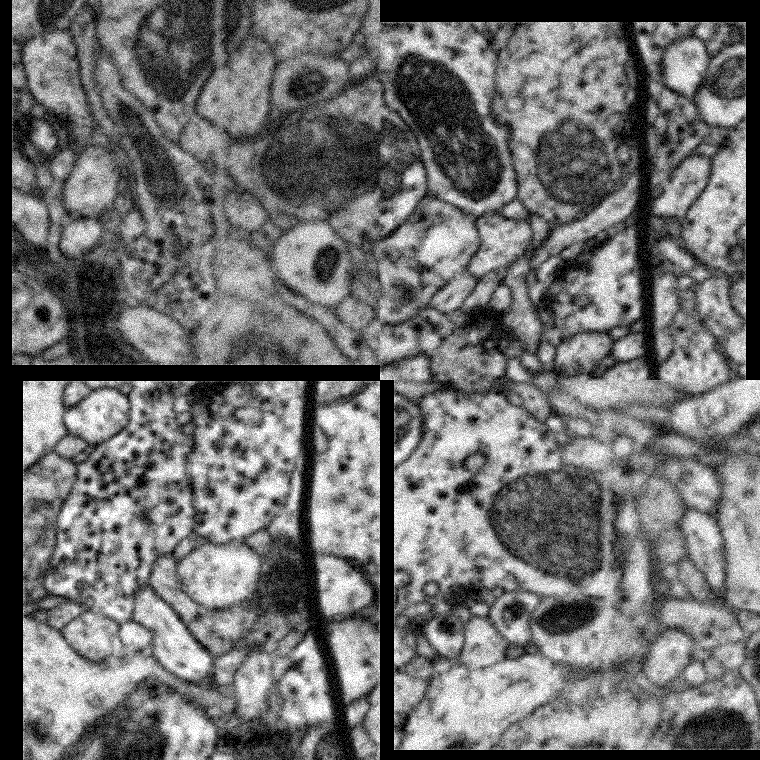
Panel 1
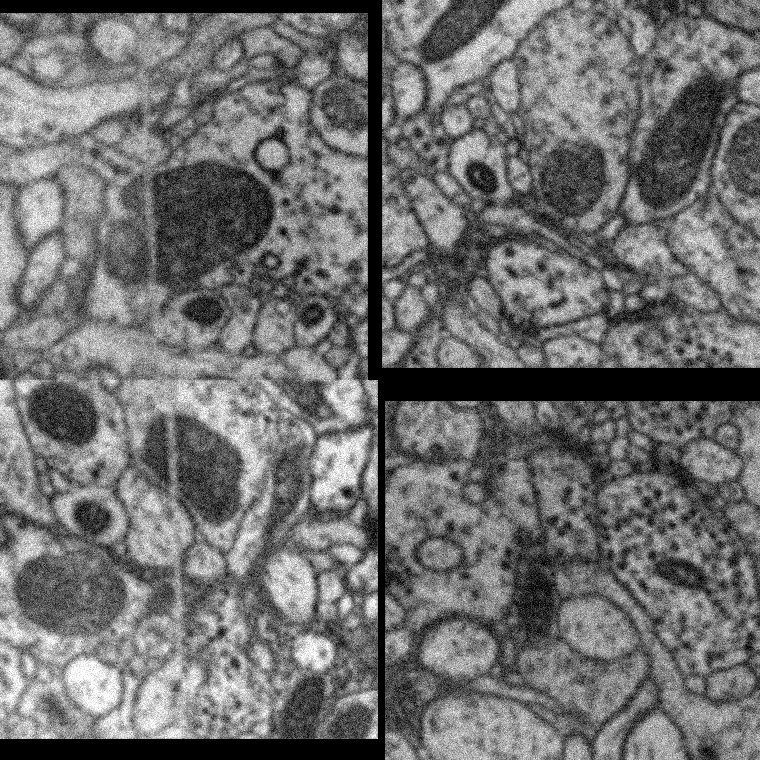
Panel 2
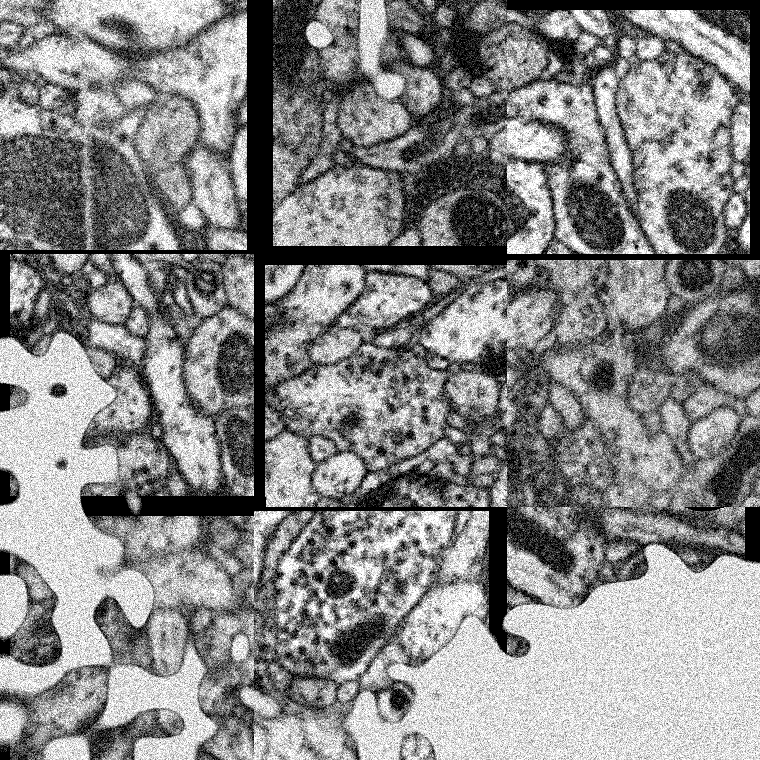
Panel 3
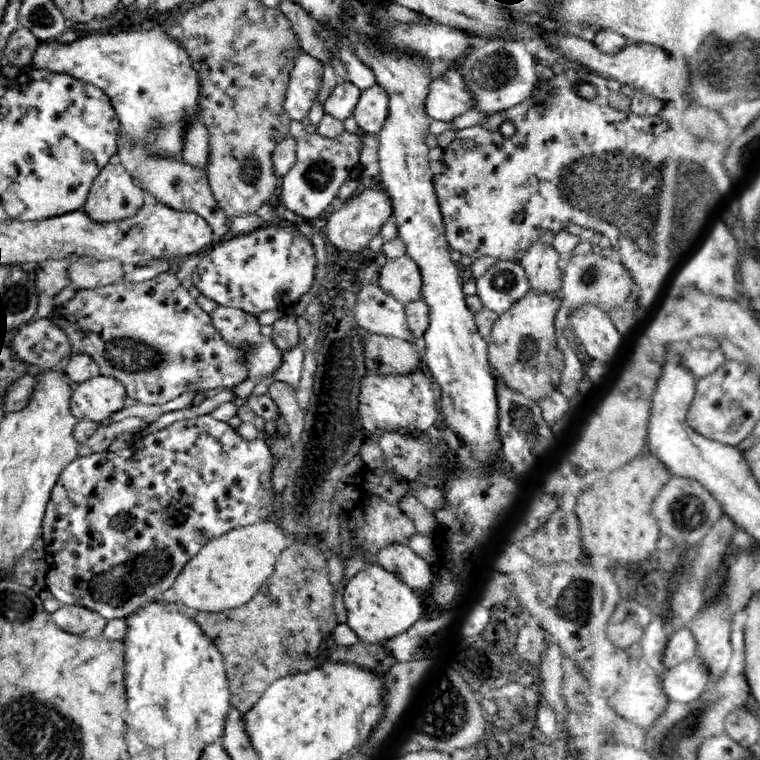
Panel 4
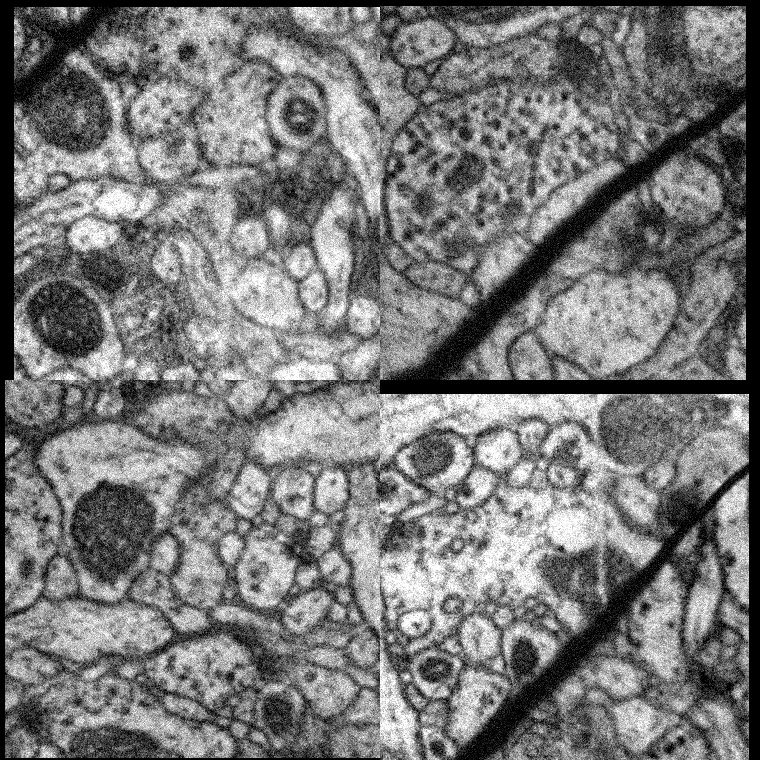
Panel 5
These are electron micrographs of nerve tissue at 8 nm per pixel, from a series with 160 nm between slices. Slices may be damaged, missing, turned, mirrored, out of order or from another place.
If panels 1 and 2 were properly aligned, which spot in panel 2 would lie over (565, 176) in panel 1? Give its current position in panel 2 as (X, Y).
(579, 180)

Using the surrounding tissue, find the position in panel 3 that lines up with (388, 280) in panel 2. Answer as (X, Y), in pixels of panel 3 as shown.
(142, 279)

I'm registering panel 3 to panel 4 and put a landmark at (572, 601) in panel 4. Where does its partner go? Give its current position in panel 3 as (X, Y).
(594, 379)

